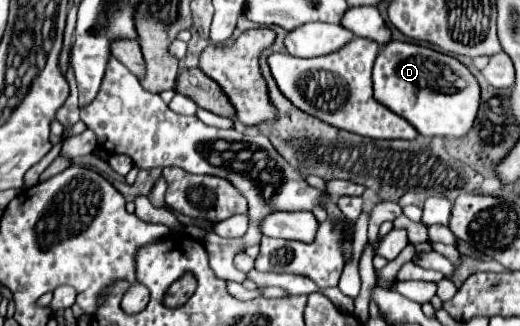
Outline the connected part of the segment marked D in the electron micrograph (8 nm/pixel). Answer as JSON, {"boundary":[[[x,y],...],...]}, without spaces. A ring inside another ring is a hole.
{"boundary":[[[388,41],[378,51],[372,81],[376,101],[406,119],[420,135],[462,137],[476,121],[480,105],[478,81],[452,55],[444,55],[416,43]]]}

